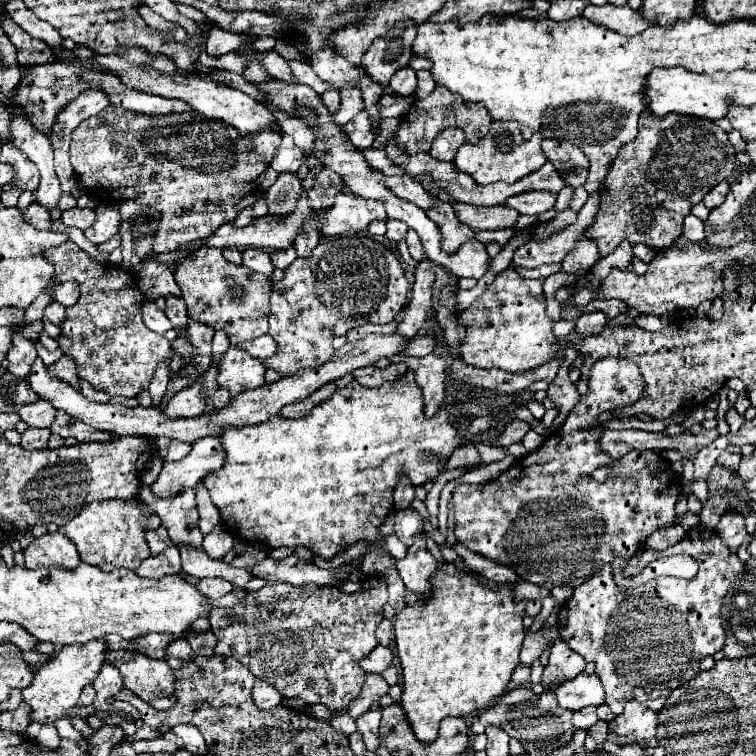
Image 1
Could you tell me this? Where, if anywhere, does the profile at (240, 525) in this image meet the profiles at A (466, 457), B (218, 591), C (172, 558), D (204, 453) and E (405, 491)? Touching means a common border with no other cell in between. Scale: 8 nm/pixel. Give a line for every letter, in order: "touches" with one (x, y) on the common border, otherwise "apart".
A: touches (454, 451)
B: apart
C: apart
D: touches (222, 465)
E: touches (397, 484)

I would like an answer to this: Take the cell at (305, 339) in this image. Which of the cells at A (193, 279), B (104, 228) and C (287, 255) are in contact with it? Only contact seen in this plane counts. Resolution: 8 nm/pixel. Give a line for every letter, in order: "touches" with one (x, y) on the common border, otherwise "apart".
A: touches (269, 309)
B: apart
C: touches (290, 263)

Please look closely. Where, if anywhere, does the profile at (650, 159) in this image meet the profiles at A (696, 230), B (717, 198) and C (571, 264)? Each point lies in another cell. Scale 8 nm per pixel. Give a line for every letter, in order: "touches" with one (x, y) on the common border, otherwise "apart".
A: touches (683, 222)
B: touches (713, 187)
C: touches (595, 243)

